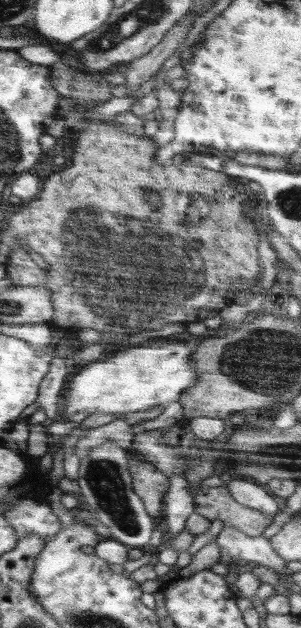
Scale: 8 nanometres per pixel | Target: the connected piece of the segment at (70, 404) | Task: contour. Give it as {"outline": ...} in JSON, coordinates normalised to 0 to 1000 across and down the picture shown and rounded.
{"outline":[[[558,541],[492,543],[475,551],[392,556],[385,565],[365,565],[332,575],[246,588],[236,615],[213,629],[216,669],[276,672],[286,664],[319,658],[432,658],[492,653],[565,640],[595,639],[605,623],[658,610],[664,596],[645,586],[638,562],[658,553],[651,543]]]}

